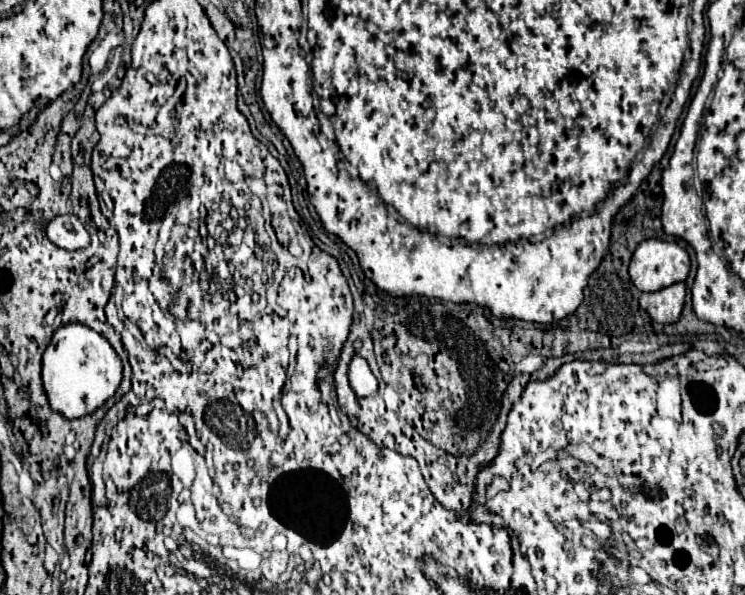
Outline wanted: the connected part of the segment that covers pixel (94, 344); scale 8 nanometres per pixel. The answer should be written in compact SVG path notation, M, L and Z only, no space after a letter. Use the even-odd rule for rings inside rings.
M81 324L61 326L43 354L43 386L51 408L67 420L83 418L103 406L119 388L123 368L111 344Z

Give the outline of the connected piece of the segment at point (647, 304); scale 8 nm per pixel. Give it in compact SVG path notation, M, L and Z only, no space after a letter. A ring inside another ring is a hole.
M673 284L659 292L649 292L641 296L641 308L647 310L647 314L659 322L659 324L675 324L681 316L685 304L685 284Z

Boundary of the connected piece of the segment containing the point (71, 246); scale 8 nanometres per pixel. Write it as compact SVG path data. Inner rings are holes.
M55 216L47 226L49 240L63 250L81 250L89 246L89 232L77 216Z

